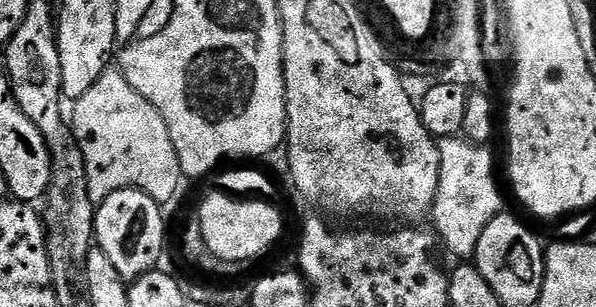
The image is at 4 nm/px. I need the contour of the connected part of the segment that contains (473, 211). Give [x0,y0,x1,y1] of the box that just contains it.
[431,136,503,258]

